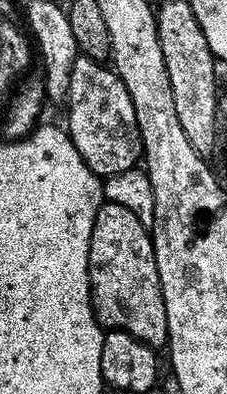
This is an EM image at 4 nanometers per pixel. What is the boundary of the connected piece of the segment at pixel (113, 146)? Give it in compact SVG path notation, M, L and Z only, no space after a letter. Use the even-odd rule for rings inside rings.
M79 55L70 72L68 106L68 137L74 142L82 162L90 166L95 176L107 178L129 172L141 163L144 155L142 138L130 102L130 94L120 81L120 75L107 63ZM112 92L116 92L112 96Z

